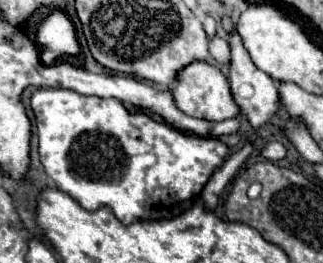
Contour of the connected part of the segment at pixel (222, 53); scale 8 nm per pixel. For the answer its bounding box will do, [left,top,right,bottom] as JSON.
[209,35,229,63]

